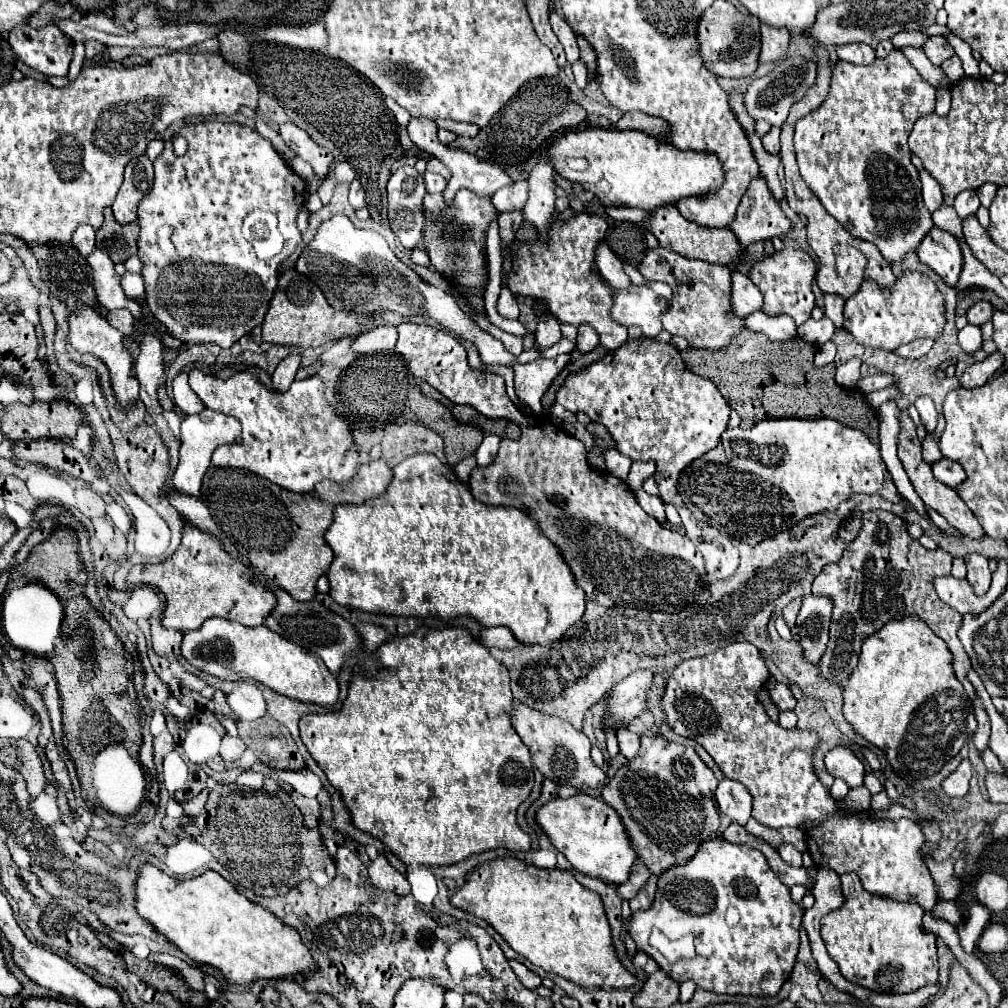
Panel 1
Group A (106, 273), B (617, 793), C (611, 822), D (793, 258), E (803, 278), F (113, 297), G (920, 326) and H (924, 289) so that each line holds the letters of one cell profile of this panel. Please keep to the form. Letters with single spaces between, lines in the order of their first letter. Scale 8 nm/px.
A F
B
C
D E
G H

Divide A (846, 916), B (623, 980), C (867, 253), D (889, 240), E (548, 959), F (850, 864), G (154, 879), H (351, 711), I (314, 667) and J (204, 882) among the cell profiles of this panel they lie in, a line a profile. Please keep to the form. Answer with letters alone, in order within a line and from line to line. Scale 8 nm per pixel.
A
B E
C
D
F
G J
H
I

